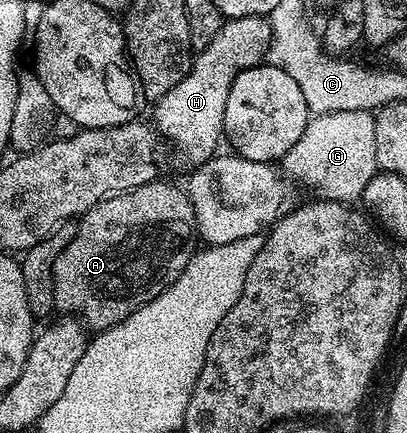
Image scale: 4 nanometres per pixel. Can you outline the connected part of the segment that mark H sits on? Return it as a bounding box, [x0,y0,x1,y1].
[154,16,272,165]

